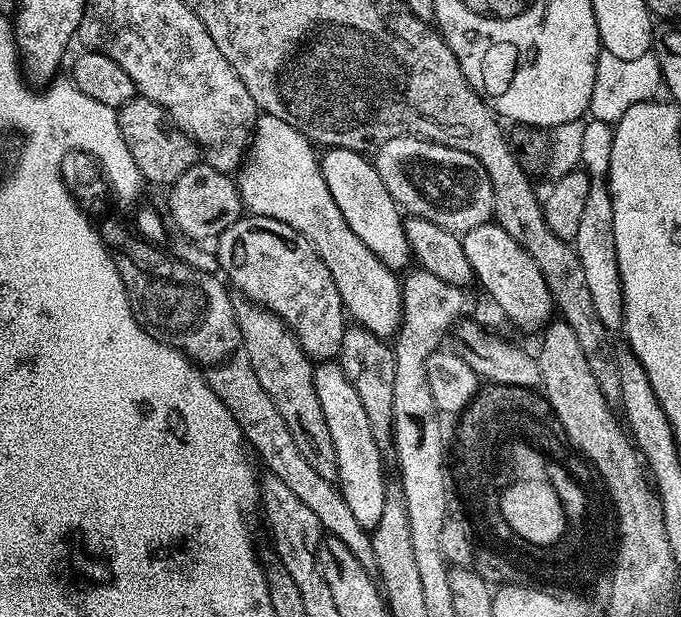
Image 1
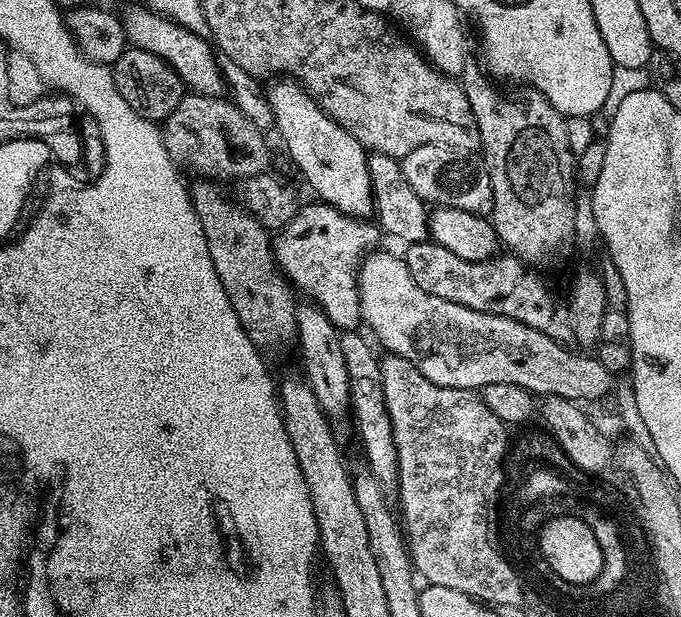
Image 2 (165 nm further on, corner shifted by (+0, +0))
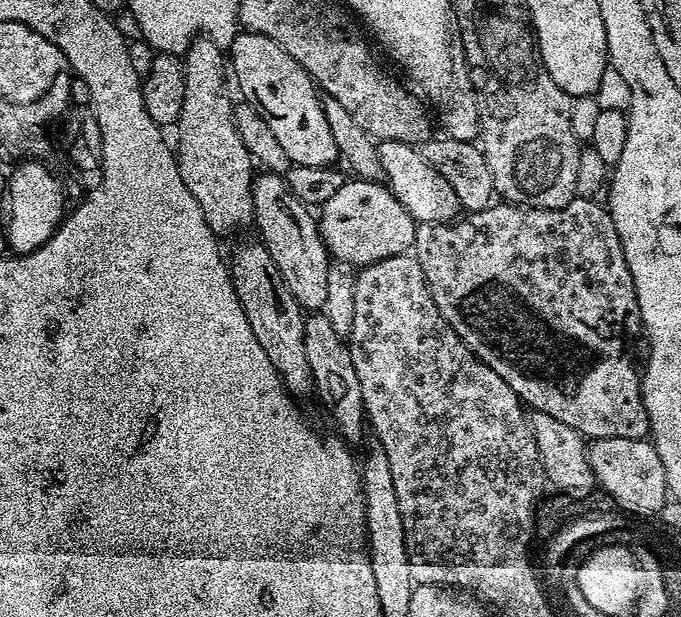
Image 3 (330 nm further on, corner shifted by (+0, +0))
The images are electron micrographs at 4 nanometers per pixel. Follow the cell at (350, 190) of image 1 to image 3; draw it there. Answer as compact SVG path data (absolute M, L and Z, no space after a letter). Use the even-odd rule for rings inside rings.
M241 31L233 40L230 49L230 72L236 75L236 84L240 87L243 103L249 104L266 120L271 133L278 138L278 143L286 150L292 164L302 166L322 166L327 168L337 163L334 137L330 135L330 125L326 123L326 114L322 114L321 93L318 91L308 71L298 66L278 42L266 38L257 32Z

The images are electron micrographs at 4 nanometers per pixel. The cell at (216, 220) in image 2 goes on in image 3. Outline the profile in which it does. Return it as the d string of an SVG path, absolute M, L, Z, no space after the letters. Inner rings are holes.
M197 38L193 40L192 45L184 51L182 57L184 65L184 93L182 94L182 114L178 114L174 125L176 131L176 144L174 140L174 151L176 153L176 165L182 174L182 182L186 182L186 190L190 190L190 194L194 194L194 202L198 202L198 206L202 210L202 214L206 218L206 226L210 226L210 230L217 238L224 238L231 232L236 232L239 228L244 228L253 223L254 217L252 215L252 182L254 179L254 159L248 152L246 146L243 144L242 138L235 126L235 118L233 116L234 100L228 97L228 92L224 89L224 72L226 76L226 56L225 53L216 45L213 40L207 38Z

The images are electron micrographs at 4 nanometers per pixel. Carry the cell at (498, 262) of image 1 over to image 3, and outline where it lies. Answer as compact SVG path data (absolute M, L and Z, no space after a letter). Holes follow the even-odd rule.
M381 140L376 145L378 162L382 162L383 179L388 189L406 206L406 210L413 216L417 224L450 224L461 215L462 209L458 202L458 194L450 187L450 182L426 162L419 147L406 142Z

